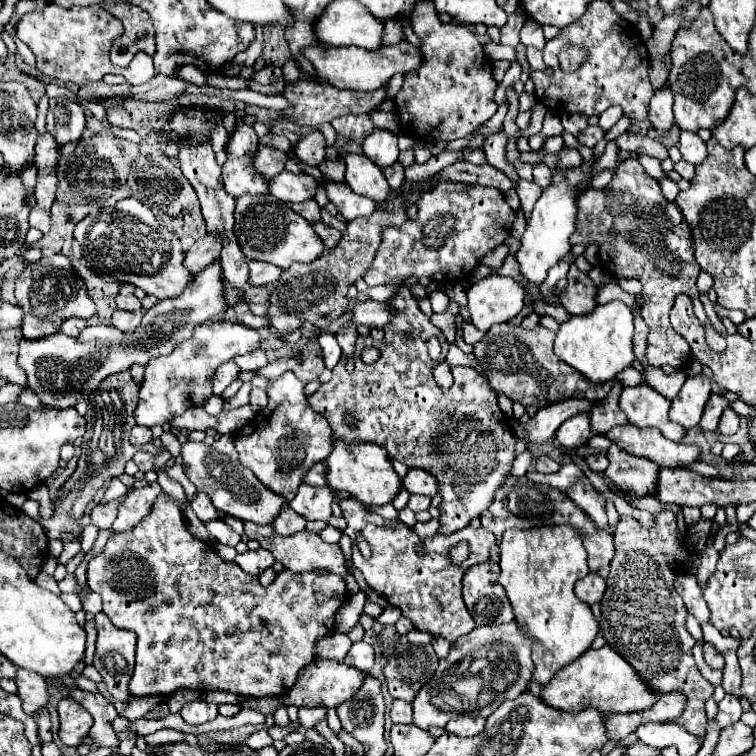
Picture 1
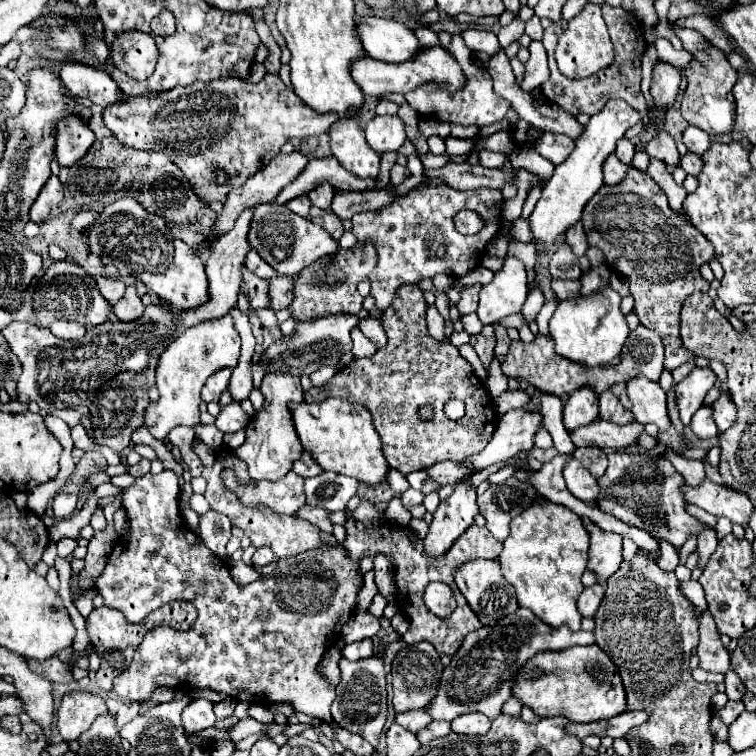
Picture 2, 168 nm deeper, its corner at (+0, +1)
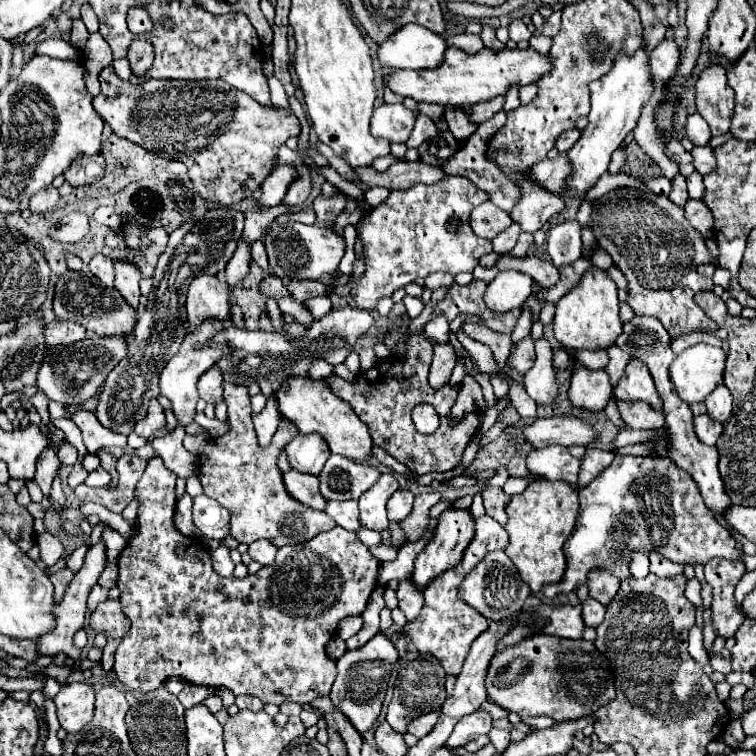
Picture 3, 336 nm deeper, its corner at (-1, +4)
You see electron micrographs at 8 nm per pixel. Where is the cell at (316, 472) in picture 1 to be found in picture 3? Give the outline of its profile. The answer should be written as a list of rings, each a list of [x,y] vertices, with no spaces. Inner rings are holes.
[[[297,435],[287,447],[285,447],[287,459],[293,469],[309,475],[319,475],[325,461],[329,459],[331,451],[321,435]]]

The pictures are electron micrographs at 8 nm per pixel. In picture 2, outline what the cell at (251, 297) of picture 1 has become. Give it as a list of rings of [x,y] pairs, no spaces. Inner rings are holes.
[[[276,276],[274,280],[270,280],[270,308],[274,312],[288,308],[288,304],[292,302],[292,288],[294,288],[292,278]]]

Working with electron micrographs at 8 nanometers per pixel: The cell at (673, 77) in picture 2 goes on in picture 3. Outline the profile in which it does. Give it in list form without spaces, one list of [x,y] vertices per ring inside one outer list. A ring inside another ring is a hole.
[[[663,39],[653,51],[651,51],[651,69],[653,75],[657,77],[657,81],[661,81],[663,85],[671,79],[675,67],[679,61],[679,47],[675,41],[671,39]]]

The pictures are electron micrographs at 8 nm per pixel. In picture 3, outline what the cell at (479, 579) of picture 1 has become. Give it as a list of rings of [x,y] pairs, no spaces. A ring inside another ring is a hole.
[[[491,551],[465,577],[465,581],[459,589],[459,599],[463,599],[467,605],[471,605],[475,611],[479,611],[489,621],[501,621],[501,619],[515,615],[523,607],[529,593],[531,593],[531,589],[527,587],[527,583],[523,583],[519,571],[513,567],[513,563],[505,555],[505,551]]]

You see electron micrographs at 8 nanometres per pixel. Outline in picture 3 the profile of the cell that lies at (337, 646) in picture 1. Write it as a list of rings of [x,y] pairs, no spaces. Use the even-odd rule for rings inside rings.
[[[377,633],[373,639],[369,639],[369,643],[361,649],[355,651],[347,651],[339,661],[337,661],[337,679],[331,687],[331,701],[335,707],[339,707],[339,711],[343,711],[347,715],[347,719],[355,725],[355,729],[359,733],[367,731],[379,717],[381,711],[381,703],[385,697],[385,689],[387,689],[387,681],[391,677],[393,665],[397,663],[399,653],[393,647],[391,639],[385,633]]]

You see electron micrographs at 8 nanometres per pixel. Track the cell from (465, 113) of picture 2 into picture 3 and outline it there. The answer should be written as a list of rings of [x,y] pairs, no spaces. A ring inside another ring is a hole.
[[[495,97],[491,101],[485,101],[485,103],[477,103],[473,107],[465,107],[469,113],[471,113],[471,121],[473,123],[483,123],[487,119],[491,119],[497,111],[503,109],[503,103],[505,103],[505,97]]]

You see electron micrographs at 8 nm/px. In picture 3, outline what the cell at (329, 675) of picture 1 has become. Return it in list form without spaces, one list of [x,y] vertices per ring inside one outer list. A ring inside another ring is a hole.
[[[339,637],[331,639],[331,643],[327,645],[327,655],[329,655],[331,659],[337,659],[339,655],[343,655],[343,651],[347,651],[347,647],[345,647],[345,641],[339,639]]]

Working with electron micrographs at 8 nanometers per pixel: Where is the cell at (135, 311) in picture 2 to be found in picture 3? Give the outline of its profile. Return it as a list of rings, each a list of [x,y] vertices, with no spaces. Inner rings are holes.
[[[115,261],[115,287],[117,291],[125,297],[125,301],[131,307],[139,305],[139,279],[141,279],[141,271],[137,265],[129,263],[129,261]]]

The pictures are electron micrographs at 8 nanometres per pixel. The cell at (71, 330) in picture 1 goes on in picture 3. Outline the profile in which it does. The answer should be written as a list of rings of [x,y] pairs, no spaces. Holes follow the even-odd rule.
[[[51,321],[47,325],[45,337],[51,347],[65,347],[85,339],[85,329],[73,321]]]

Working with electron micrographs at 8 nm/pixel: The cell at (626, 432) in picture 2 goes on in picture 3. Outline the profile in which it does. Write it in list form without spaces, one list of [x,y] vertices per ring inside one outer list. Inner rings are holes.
[[[547,417],[525,425],[523,437],[535,449],[549,445],[587,445],[595,439],[591,425],[577,417]]]

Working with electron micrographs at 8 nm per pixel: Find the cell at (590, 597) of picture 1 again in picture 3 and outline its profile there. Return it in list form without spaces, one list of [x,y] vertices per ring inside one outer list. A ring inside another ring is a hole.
[[[589,597],[583,603],[583,621],[587,627],[597,627],[603,621],[603,615],[605,615],[605,607],[601,603],[597,603],[595,599]]]

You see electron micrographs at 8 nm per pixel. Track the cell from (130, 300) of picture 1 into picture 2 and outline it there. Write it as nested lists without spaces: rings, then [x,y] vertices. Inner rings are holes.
[[[98,276],[96,282],[98,282],[98,288],[100,288],[102,296],[104,296],[110,304],[118,302],[118,298],[122,298],[122,294],[124,294],[124,290],[126,290],[126,284],[120,282],[120,280],[114,280],[114,278]]]

